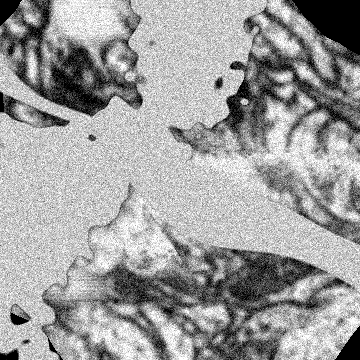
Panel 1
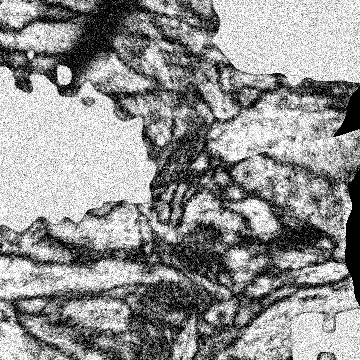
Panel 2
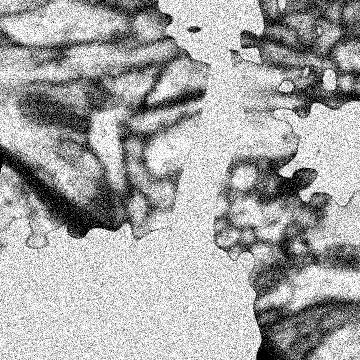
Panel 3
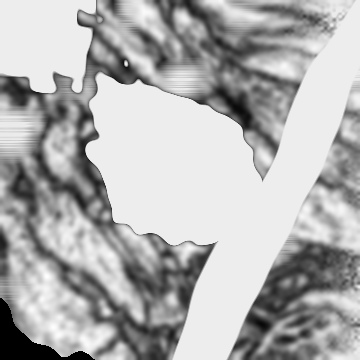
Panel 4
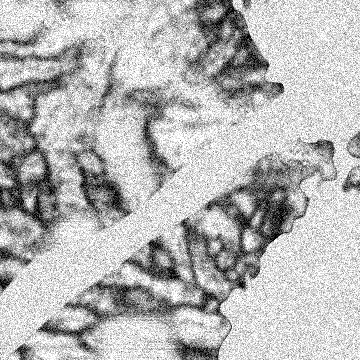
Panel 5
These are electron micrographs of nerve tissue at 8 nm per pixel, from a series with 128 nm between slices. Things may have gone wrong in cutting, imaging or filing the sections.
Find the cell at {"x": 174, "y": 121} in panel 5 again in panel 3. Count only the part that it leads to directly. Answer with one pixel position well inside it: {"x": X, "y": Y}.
{"x": 274, "y": 135}

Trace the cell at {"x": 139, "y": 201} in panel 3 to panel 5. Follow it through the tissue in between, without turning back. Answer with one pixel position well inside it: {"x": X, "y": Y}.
{"x": 209, "y": 277}

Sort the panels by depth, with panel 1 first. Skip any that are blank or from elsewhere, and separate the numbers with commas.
1, 4, 2, 5, 3

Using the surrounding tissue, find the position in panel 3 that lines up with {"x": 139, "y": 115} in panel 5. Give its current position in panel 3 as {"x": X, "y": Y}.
{"x": 112, "y": 121}

